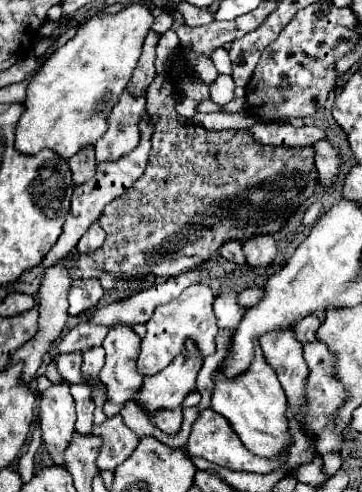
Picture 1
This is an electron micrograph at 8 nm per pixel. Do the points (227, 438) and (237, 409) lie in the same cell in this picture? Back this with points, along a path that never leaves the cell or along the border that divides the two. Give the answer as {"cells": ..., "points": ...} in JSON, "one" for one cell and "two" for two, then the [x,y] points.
{"cells":"two","points":[[211,407],[213,411],[224,415],[225,419],[229,420],[233,431],[237,432],[245,447],[250,448],[255,455],[267,457],[279,455]]}

